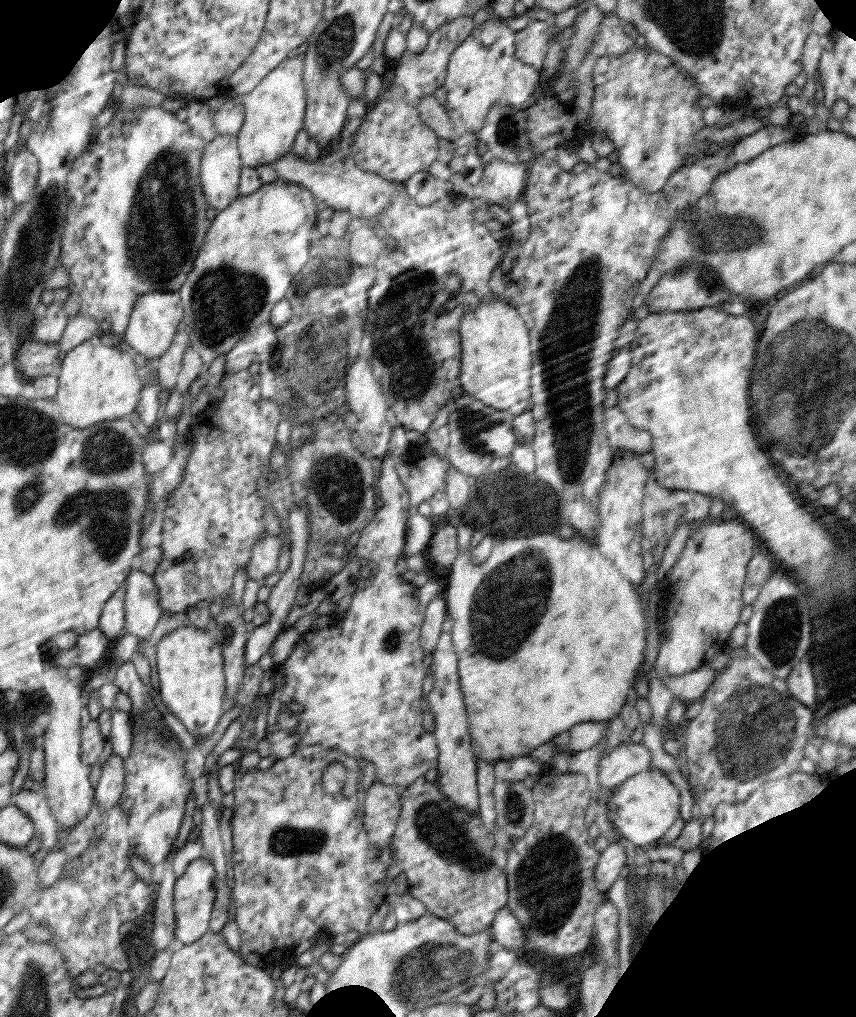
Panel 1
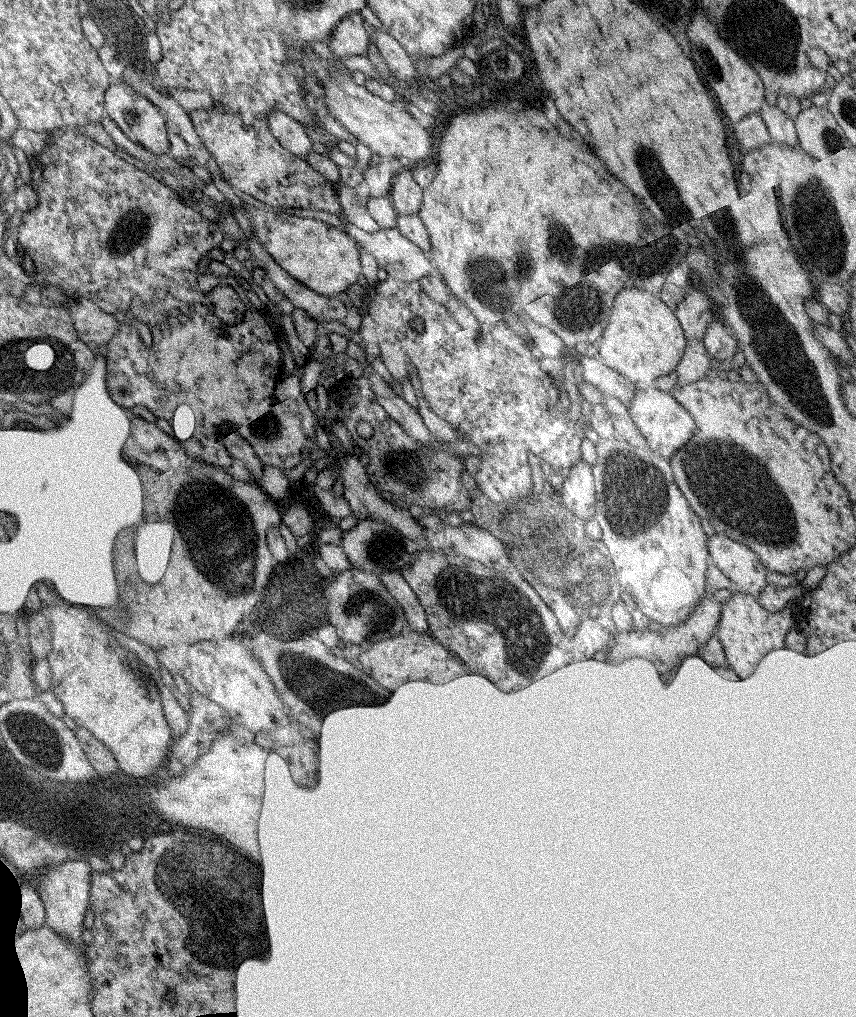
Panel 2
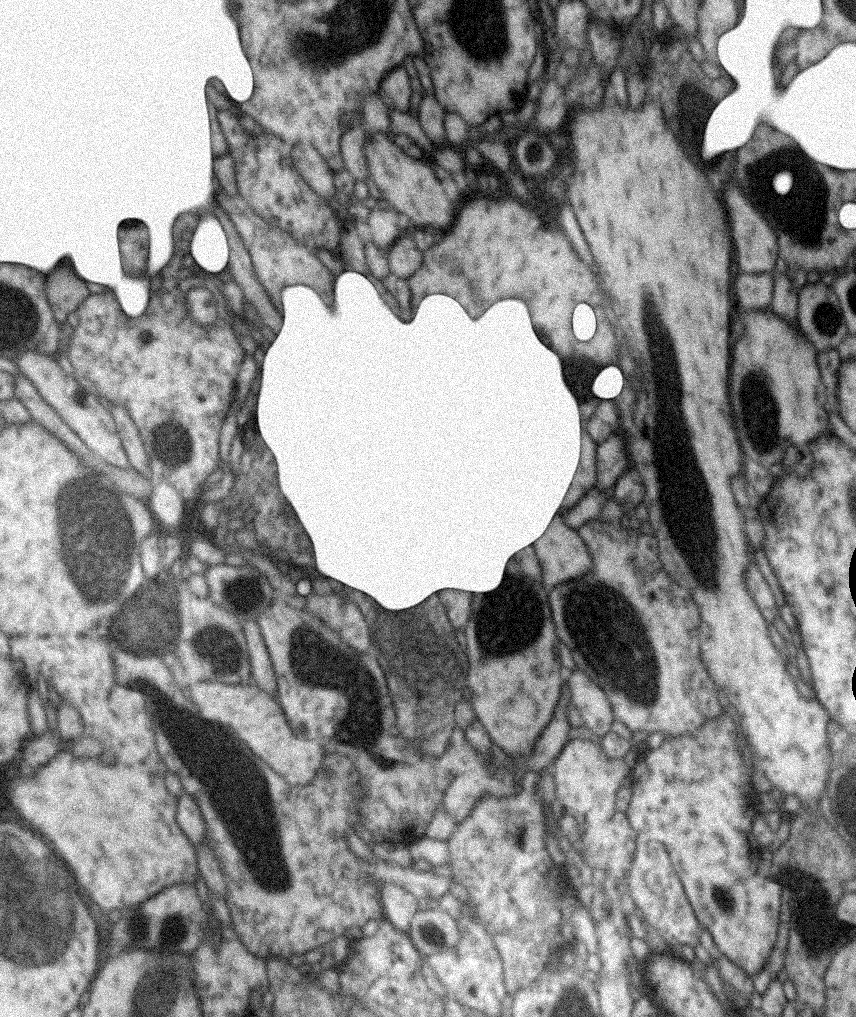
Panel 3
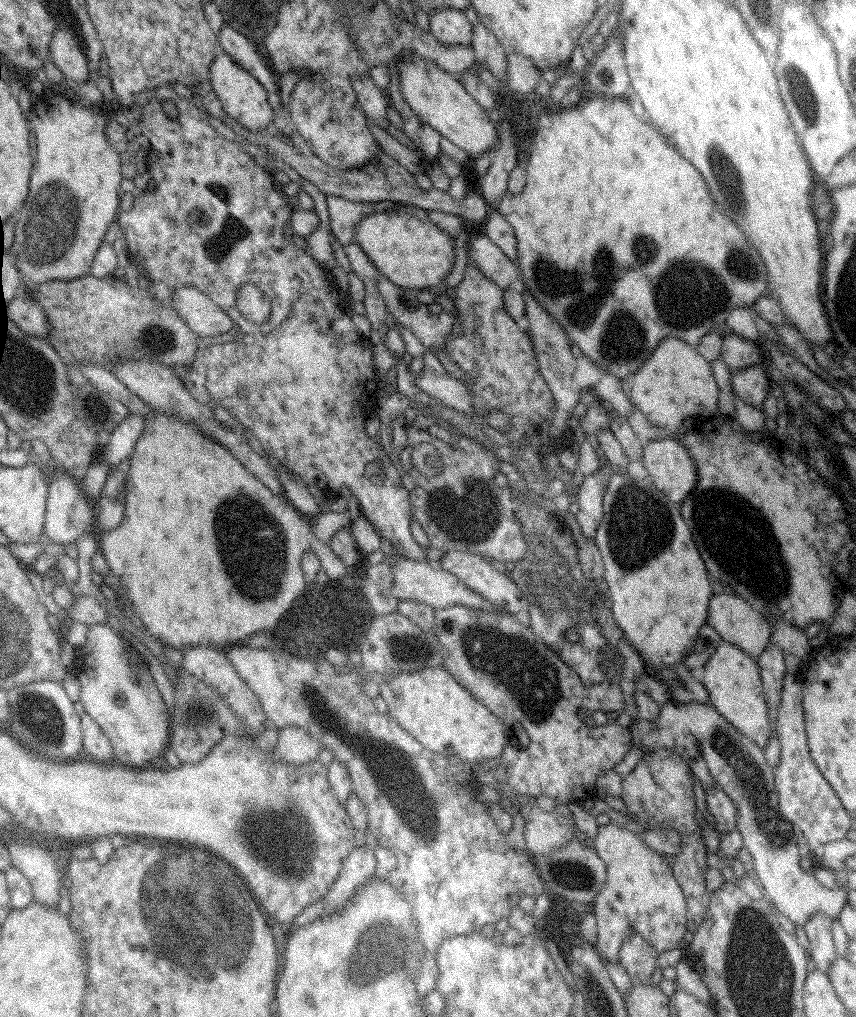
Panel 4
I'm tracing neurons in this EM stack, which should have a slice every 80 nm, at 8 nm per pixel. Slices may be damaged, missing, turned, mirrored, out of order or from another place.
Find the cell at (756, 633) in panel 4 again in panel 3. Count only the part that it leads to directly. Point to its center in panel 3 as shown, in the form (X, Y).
(586, 694)

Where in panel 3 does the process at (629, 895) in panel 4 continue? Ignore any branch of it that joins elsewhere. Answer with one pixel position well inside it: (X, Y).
(472, 974)

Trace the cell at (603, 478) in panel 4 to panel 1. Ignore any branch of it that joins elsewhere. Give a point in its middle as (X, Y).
(258, 345)

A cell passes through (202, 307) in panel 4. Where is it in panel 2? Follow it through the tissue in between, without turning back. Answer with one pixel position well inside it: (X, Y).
(96, 328)

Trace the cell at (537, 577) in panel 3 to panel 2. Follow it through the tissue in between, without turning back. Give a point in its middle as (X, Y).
(624, 426)

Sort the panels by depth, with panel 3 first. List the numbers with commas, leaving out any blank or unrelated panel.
3, 2, 1, 4

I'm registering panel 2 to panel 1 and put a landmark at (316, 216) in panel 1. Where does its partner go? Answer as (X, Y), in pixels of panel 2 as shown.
(644, 612)

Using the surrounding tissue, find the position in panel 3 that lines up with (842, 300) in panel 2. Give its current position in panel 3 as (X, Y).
(760, 477)

